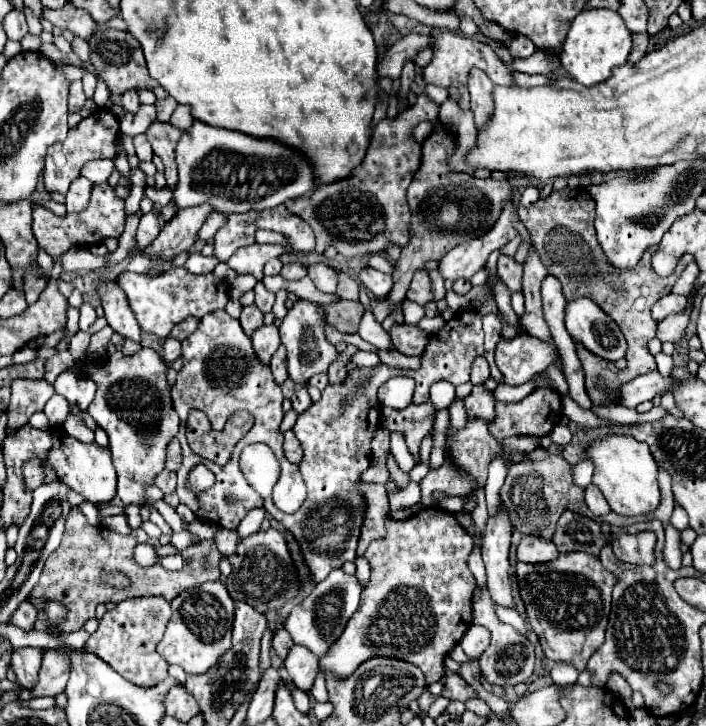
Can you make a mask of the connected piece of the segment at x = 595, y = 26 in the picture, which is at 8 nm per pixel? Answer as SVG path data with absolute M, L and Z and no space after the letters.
M588 9L576 15L576 19L572 21L572 27L566 35L566 41L560 53L560 61L572 79L590 87L606 81L610 77L612 67L624 65L628 61L630 49L632 49L632 33L628 31L618 11Z

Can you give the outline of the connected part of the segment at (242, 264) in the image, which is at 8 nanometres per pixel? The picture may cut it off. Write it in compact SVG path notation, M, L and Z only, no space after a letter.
M248 245L248 247L242 247L238 249L230 259L228 259L228 265L238 273L238 275L254 275L256 281L262 281L264 273L264 265L268 259L272 257L280 257L284 253L284 247L282 245Z

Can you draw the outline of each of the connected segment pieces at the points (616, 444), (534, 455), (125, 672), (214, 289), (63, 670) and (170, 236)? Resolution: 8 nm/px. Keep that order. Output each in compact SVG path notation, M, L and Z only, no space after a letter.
M606 435L586 447L586 459L590 459L594 465L592 483L602 491L614 513L634 517L640 513L650 513L658 507L658 465L654 463L646 443L640 443L630 435Z
M536 447L530 455L526 455L526 459L510 465L506 483L500 491L500 497L502 497L504 505L508 507L510 521L516 531L550 539L554 533L558 515L562 511L570 509L570 511L594 517L582 499L582 491L584 491L582 487L576 487L572 483L572 469L564 461L564 457L554 455L554 453L546 451L544 447Z
M126 599L108 611L98 629L86 641L86 651L104 659L114 671L138 687L154 687L168 675L168 663L156 653L156 643L162 639L166 623L170 619L170 603L164 599Z
M176 267L160 277L146 277L138 273L120 273L116 277L118 287L126 293L128 305L134 311L140 327L158 337L168 337L172 327L188 315L202 319L206 313L224 309L228 301L228 287L212 273L208 275L192 275L184 267Z
M54 649L44 651L38 683L30 689L32 697L54 697L62 693L68 681L68 665L70 661L60 651Z
M208 203L198 205L198 207L178 209L178 213L162 227L162 231L154 239L154 243L150 247L146 247L146 253L172 259L178 253L188 251L194 245L194 241L198 239L198 231L200 231L202 223L206 221L206 217L212 211L214 209Z

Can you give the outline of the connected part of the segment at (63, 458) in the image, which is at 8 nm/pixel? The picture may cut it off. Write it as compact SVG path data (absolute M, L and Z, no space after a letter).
M58 431L52 437L52 449L48 451L46 461L58 473L58 479L68 483L76 493L84 495L90 503L102 505L116 497L116 471L110 459L110 449L100 447L96 443L80 443L78 439Z

